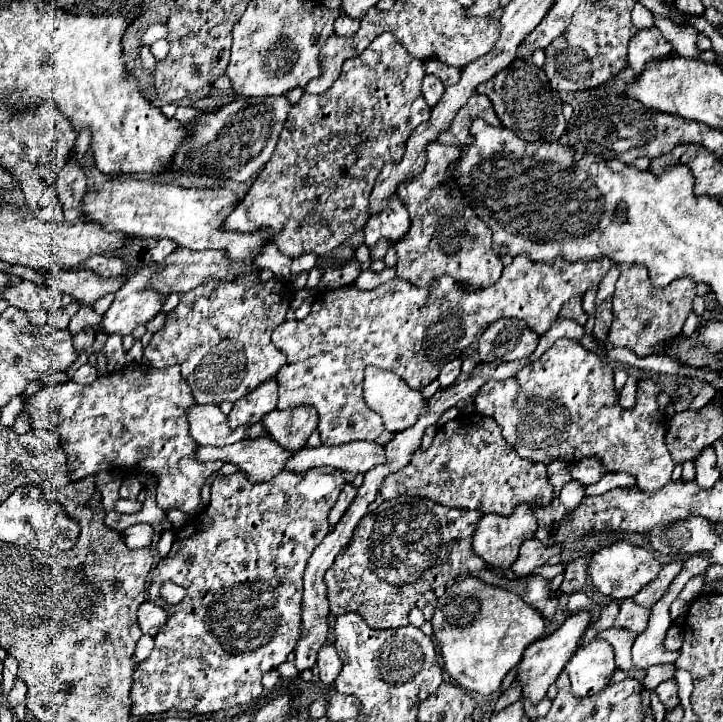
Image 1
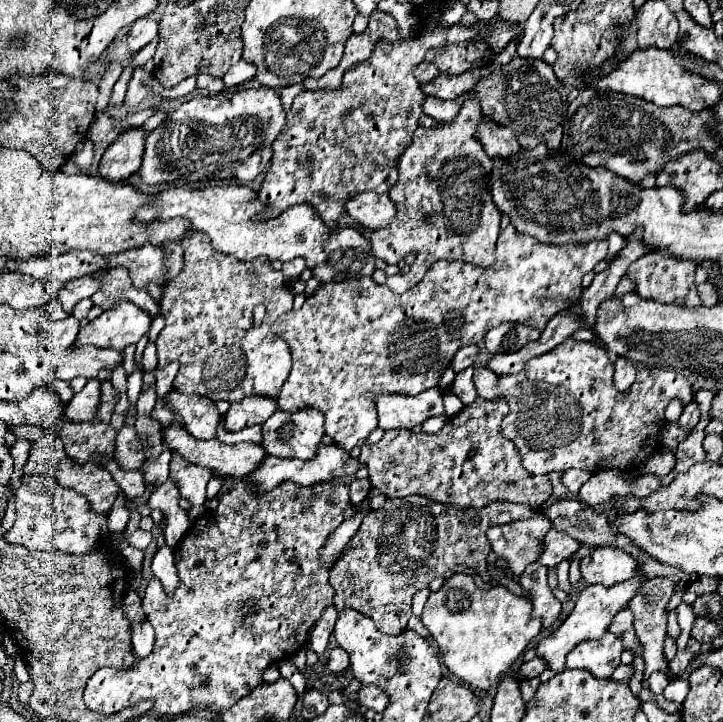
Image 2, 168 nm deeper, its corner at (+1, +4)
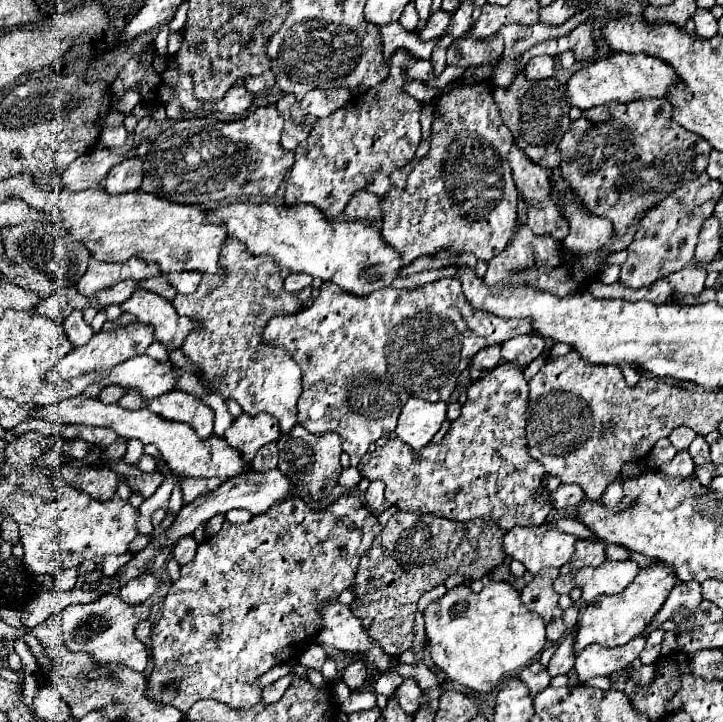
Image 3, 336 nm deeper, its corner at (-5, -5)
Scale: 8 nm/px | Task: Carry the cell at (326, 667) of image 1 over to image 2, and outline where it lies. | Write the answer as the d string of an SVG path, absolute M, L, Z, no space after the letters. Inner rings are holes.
M335 647L335 649L329 653L327 669L337 675L337 673L343 673L347 667L349 667L349 657L347 657L347 653L345 653L341 647Z

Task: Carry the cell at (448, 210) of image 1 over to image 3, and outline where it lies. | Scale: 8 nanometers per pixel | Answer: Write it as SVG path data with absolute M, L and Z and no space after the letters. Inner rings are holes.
M489 80L453 84L451 90L443 92L437 102L431 132L431 148L427 156L413 160L403 168L397 168L389 176L391 190L381 198L383 240L389 242L389 246L395 246L395 250L403 252L403 262L411 262L421 254L437 254L441 250L473 252L479 260L489 262L501 254L513 238L519 202L519 192L513 182L511 166L507 162L507 154L513 146L513 136L509 128L503 126L503 120L499 116L499 106L493 100L493 84Z

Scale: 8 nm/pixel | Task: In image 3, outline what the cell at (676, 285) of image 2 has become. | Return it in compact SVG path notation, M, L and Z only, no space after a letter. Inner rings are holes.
M697 266L697 268L683 268L677 274L671 274L667 278L669 278L669 282L675 288L673 294L693 294L693 296L697 296L705 288L707 270L701 268L701 266Z

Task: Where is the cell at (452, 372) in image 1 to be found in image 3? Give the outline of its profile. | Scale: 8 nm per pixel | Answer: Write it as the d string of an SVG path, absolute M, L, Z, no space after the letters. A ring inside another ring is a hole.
M495 344L495 346L487 346L479 354L475 354L471 366L477 366L481 370L493 370L499 362L501 362L501 344Z

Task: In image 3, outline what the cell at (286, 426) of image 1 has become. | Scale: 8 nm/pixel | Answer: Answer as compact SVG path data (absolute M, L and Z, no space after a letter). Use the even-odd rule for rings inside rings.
M295 426L291 434L283 434L277 440L279 448L279 470L297 486L307 490L313 500L321 500L323 496L331 494L333 488L339 484L341 474L341 438L335 432L327 432L321 436L309 434L303 426Z

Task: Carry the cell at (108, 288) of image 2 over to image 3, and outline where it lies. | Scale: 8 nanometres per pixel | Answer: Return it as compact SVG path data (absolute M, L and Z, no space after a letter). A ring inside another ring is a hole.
M137 290L127 302L121 304L123 312L131 312L141 324L153 326L155 340L167 350L179 350L193 330L201 330L201 322L179 316L173 304L147 290Z

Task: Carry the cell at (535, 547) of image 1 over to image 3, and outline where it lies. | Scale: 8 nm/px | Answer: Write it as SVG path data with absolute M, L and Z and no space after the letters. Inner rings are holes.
M579 540L577 546L575 546L575 554L573 558L561 568L561 574L569 574L569 572L575 572L583 566L591 566L591 568L597 568L605 562L605 544L603 542L597 542L597 540Z

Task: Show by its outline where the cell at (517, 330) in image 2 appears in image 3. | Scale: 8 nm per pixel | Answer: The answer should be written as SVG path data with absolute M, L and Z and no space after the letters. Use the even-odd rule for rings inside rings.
M523 334L503 342L501 356L505 362L513 362L519 368L527 368L545 350L545 338L539 334Z

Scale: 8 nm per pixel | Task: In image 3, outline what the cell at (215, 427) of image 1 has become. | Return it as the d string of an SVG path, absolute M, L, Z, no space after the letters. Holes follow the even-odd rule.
M171 390L159 398L149 400L147 408L165 420L191 424L199 438L209 438L213 434L213 410L193 394Z

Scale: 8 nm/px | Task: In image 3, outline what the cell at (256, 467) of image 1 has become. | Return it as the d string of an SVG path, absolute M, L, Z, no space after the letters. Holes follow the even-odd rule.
M75 396L67 398L49 406L41 406L29 412L31 418L47 420L57 426L67 426L67 424L83 424L83 426L103 426L115 430L119 436L125 440L141 440L143 444L153 444L161 452L163 460L167 466L179 474L181 478L233 478L243 472L243 460L239 458L239 452L231 448L223 438L211 434L205 440L199 440L191 424L181 424L181 422L171 422L165 418L159 418L153 414L149 408L141 410L127 410L121 408L119 404L103 404L99 398L87 398L87 396Z

